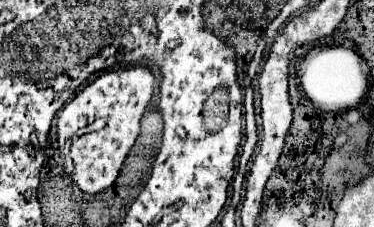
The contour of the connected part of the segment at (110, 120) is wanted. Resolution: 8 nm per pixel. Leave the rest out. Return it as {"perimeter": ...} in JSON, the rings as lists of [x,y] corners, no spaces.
{"perimeter":[[[118,67],[114,71],[104,71],[96,81],[76,93],[76,97],[62,109],[56,125],[60,131],[58,139],[60,145],[74,147],[64,151],[66,159],[62,159],[62,167],[82,191],[100,193],[116,181],[118,171],[138,137],[140,119],[150,103],[152,89],[154,75],[148,67]]]}

